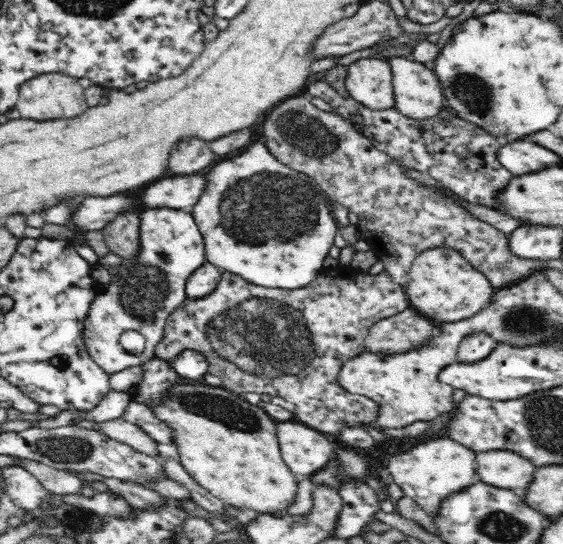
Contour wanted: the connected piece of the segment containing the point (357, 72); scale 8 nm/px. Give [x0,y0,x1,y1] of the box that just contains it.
[346,59,395,109]

